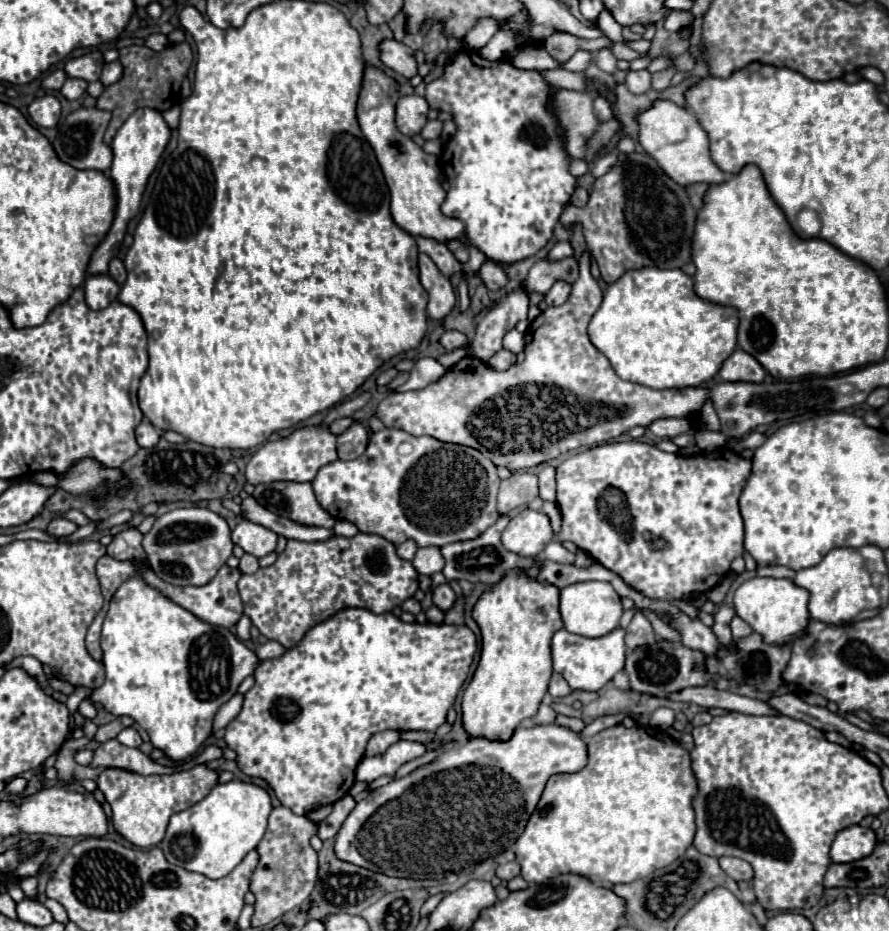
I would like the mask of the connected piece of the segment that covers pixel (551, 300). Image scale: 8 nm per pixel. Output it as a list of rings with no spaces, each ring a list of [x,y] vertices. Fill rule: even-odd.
[[[557,281],[557,283],[547,291],[547,295],[545,295],[545,303],[547,303],[549,307],[563,305],[563,303],[567,301],[569,293],[571,293],[571,285],[565,283],[565,281]]]

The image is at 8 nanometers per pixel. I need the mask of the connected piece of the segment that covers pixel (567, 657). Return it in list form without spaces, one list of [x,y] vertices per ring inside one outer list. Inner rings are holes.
[[[559,629],[551,639],[551,655],[553,655],[553,671],[561,673],[573,691],[599,691],[615,677],[615,673],[623,669],[625,631],[615,629],[605,637],[589,639],[569,633],[567,629]]]

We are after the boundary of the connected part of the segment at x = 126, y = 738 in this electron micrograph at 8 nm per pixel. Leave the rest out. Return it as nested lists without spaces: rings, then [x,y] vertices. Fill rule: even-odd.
[[[133,727],[123,729],[123,731],[117,735],[117,741],[119,741],[119,743],[123,743],[123,745],[127,745],[127,747],[139,747],[139,745],[143,743],[141,735],[139,735],[139,733],[137,733],[137,729],[133,729]]]

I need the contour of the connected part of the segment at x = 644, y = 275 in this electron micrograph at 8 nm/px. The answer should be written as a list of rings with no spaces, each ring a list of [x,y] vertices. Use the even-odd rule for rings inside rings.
[[[643,267],[627,271],[607,287],[603,303],[589,323],[589,339],[625,381],[641,383],[653,389],[699,387],[717,375],[725,357],[729,357],[729,353],[737,347],[737,325],[737,311],[697,297],[693,291],[693,279],[681,269]]]

